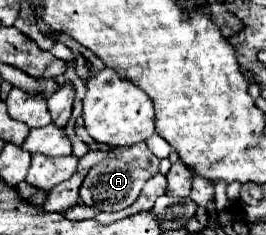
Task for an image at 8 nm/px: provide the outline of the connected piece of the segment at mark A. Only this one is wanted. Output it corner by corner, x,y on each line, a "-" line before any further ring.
144,142
128,146
124,148
122,156
110,156
108,160
90,168
80,188
80,200
96,210
124,210
138,198
144,182
158,172
158,162
160,160
148,150

